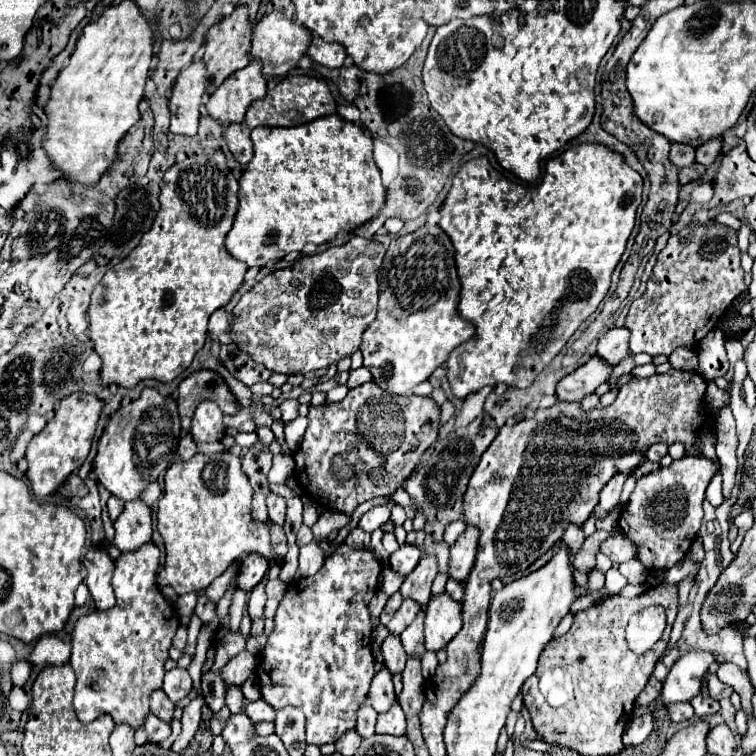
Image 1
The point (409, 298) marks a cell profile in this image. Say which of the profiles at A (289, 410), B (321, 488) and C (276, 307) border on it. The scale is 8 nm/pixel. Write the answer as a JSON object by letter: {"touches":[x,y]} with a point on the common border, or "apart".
{"A":"apart","B":{"touches":[389,392]},"C":{"touches":[377,301]}}

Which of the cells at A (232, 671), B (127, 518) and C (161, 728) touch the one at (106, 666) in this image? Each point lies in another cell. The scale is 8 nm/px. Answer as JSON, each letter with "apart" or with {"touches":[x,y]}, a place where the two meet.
{"A":"apart","B":{"touches":[136,548]},"C":{"touches":[143,721]}}

